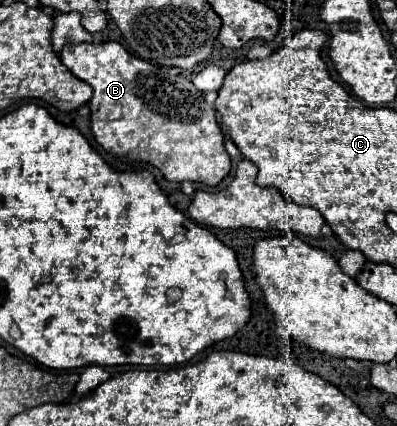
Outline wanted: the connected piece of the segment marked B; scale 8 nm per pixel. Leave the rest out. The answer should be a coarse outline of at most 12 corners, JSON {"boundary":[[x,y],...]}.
{"boundary":[[119,42],[65,46],[125,164],[217,186],[231,158],[191,74]]}

